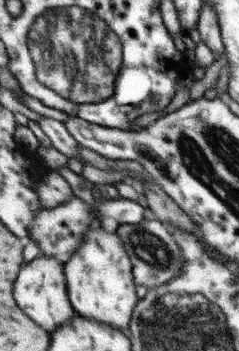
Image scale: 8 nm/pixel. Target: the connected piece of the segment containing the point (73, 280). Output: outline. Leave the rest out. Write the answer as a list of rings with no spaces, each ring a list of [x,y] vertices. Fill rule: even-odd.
[[[101,226],[92,227],[84,235],[74,257],[64,261],[68,266],[67,294],[72,294],[71,306],[80,310],[80,316],[126,328],[136,304],[136,286],[132,280],[132,264],[123,241],[117,232],[106,232]]]

